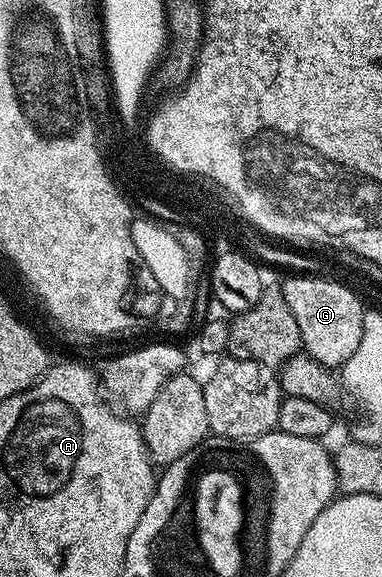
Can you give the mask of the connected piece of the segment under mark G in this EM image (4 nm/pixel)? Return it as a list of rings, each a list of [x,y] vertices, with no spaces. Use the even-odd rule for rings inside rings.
[[[290,275],[282,282],[286,307],[298,319],[300,344],[303,352],[318,363],[342,367],[358,351],[362,339],[362,319],[366,312],[361,294],[340,282],[319,275]],[[362,301],[362,302],[360,302]]]

